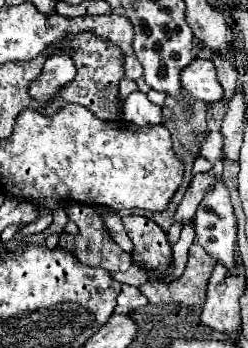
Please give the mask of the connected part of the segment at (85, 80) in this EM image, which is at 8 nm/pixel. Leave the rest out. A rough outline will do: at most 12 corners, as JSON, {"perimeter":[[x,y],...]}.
{"perimeter":[[79,33],[77,75],[49,103],[55,113],[79,103],[113,121],[123,53],[119,47]]}

